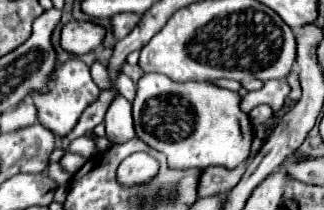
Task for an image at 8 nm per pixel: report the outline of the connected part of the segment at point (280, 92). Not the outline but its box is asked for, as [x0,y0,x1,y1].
[241,80,291,114]

